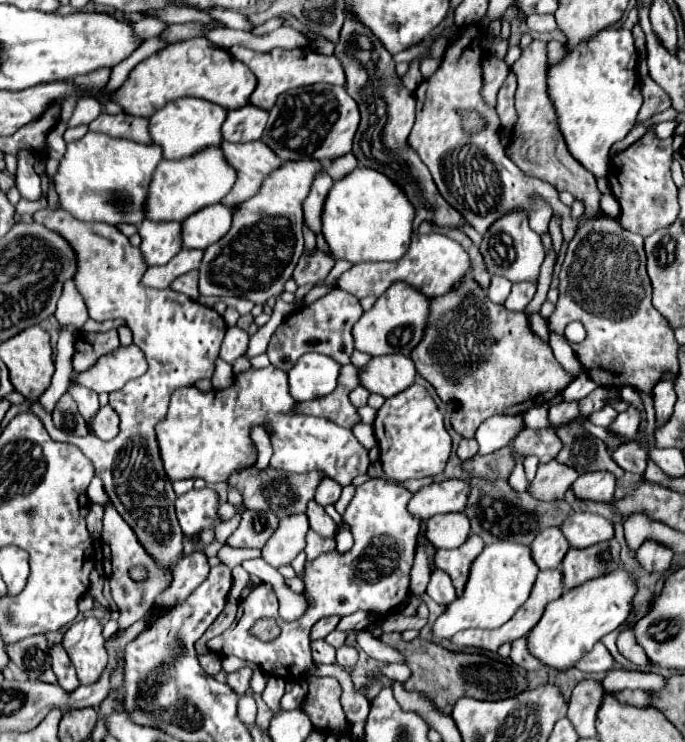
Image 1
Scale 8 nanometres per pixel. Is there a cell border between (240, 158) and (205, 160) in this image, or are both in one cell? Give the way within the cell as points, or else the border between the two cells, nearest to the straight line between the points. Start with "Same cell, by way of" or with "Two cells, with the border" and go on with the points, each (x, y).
Two cells, with the border (221, 203), (221, 200), (229, 194), (237, 179), (234, 166), (231, 166), (228, 158), (225, 158), (222, 144)

